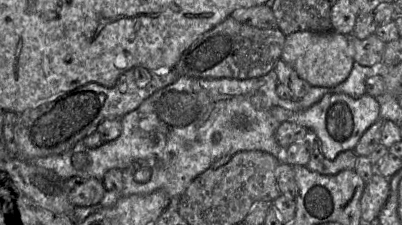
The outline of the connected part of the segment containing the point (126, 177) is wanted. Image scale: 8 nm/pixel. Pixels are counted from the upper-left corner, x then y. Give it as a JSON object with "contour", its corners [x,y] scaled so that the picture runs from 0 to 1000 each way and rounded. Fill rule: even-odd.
{"contour":[[[881,276],[868,338],[853,364],[828,387],[774,382],[764,418],[746,444],[706,444],[689,422],[687,382],[694,369],[679,311],[649,342],[622,351],[445,342],[433,369],[378,418],[341,484],[306,516],[301,524],[303,582],[291,618],[264,627],[234,662],[219,658],[206,627],[197,627],[167,676],[97,698],[82,716],[100,742],[134,760],[157,796],[206,787],[254,800],[271,756],[299,751],[306,769],[306,840],[301,858],[264,844],[246,907],[254,920],[284,916],[299,871],[361,867],[391,844],[408,844],[423,880],[450,871],[493,778],[520,747],[542,751],[562,733],[592,676],[642,667],[701,702],[706,662],[684,613],[687,578],[699,547],[677,516],[677,476],[759,489],[794,453],[806,422],[828,413],[893,436],[910,418],[908,360],[938,320],[938,302],[900,293]],[[341,716],[366,716],[368,738],[376,742],[378,778],[363,813],[346,813],[333,791],[336,760],[328,760],[326,738]]]}

